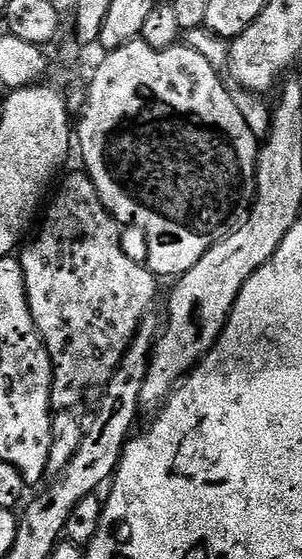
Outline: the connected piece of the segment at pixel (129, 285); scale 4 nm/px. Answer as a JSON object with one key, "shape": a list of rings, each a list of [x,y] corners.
{"shape":[[[78,172],[79,174],[71,174],[63,183],[58,183],[59,191],[55,194],[55,199],[51,202],[51,207],[42,215],[43,227],[39,230],[39,235],[28,241],[22,247],[21,253],[18,255],[19,263],[23,266],[23,275],[25,276],[25,284],[27,285],[27,299],[29,300],[29,308],[33,312],[33,320],[37,324],[37,328],[43,337],[45,348],[51,357],[53,368],[53,388],[51,389],[51,405],[56,411],[69,410],[74,411],[75,406],[79,406],[91,393],[102,391],[109,384],[109,380],[113,376],[113,372],[121,364],[121,360],[125,356],[125,352],[129,348],[129,344],[133,340],[133,336],[137,332],[137,328],[141,324],[141,320],[152,309],[151,306],[155,302],[155,293],[158,292],[159,286],[156,275],[147,269],[142,261],[139,262],[135,258],[127,255],[127,250],[123,247],[123,238],[121,227],[115,218],[105,208],[105,204],[101,204],[101,200],[97,196],[97,188],[93,184],[91,175],[86,172]]]}

